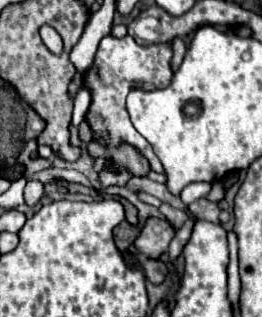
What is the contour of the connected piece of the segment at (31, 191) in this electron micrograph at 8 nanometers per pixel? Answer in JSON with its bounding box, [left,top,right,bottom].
[24,180,44,206]

